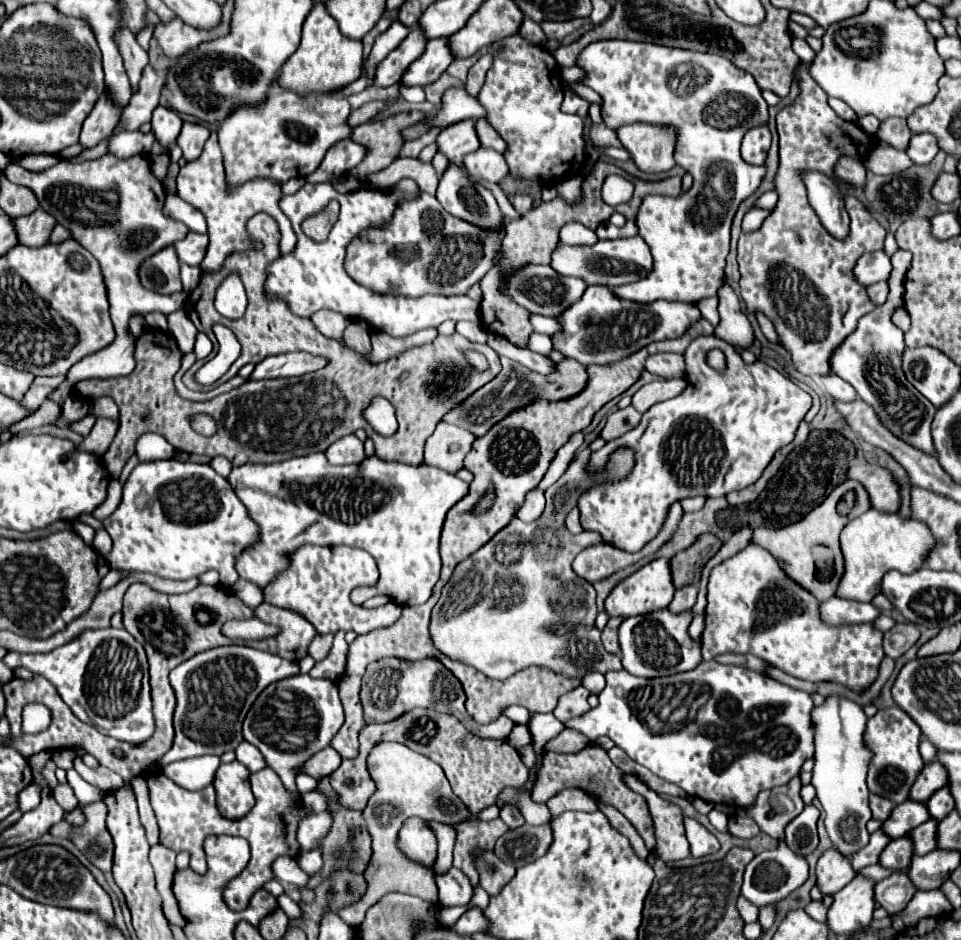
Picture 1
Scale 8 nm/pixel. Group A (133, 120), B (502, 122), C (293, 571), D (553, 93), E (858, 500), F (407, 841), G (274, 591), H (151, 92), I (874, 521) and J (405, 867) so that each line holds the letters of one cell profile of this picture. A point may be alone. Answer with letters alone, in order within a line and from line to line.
A H
B D
C G
E
F
I
J

